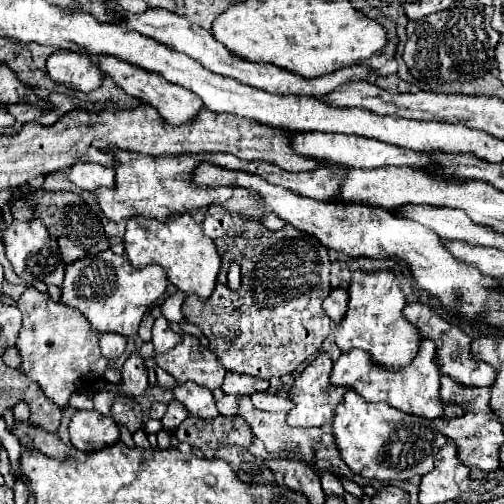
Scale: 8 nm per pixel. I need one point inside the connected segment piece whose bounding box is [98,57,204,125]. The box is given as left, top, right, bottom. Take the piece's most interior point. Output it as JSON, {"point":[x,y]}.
{"point":[176,105]}

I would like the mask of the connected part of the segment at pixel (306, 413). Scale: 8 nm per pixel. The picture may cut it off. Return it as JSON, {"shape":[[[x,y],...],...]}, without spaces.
{"shape":[[[322,353],[294,381],[294,385],[290,389],[290,399],[294,401],[294,409],[286,417],[288,425],[292,425],[292,427],[320,427],[320,425],[332,421],[332,415],[334,415],[332,411],[338,403],[342,403],[346,389],[330,383],[330,371],[332,371],[332,359],[328,353]]]}

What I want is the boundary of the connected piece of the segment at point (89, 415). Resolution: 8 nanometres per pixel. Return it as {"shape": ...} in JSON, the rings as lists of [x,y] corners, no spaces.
{"shape":[[[76,411],[70,421],[70,441],[80,453],[92,453],[100,451],[102,447],[110,447],[120,441],[120,431],[114,419],[102,417],[98,411]]]}

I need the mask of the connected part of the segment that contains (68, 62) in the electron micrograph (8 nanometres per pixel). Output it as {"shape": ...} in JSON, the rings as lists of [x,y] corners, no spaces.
{"shape":[[[54,51],[48,61],[46,69],[50,79],[60,85],[90,93],[102,85],[102,71],[92,65],[88,55],[72,53],[72,51]]]}

